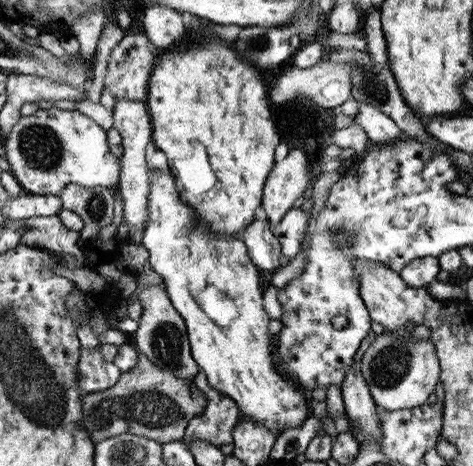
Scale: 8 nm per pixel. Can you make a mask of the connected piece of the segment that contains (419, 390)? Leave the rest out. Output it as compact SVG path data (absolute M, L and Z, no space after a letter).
M386 331L383 334L376 334L372 343L367 343L366 350L360 358L362 374L370 392L372 393L377 408L382 410L404 410L413 409L425 405L428 396L435 392L436 384L441 381L440 359L432 341L428 338L415 339L411 331Z

